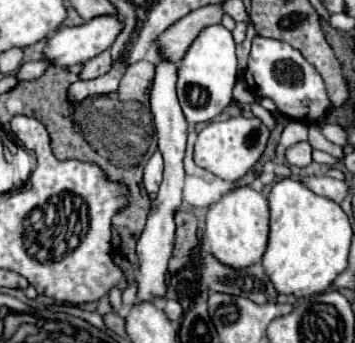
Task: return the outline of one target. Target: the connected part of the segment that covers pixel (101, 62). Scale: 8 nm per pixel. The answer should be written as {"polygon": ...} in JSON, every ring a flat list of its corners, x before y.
{"polygon":[[103,51,101,55,97,55,95,59,91,59,83,65,83,71,79,77,81,79,97,79,97,77,105,75,111,69,111,65,113,65,113,61,111,61,109,51]]}

